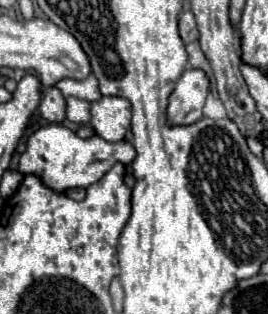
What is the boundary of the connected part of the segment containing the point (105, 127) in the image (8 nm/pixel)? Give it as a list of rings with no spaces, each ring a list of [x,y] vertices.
[[[123,97],[91,103],[91,127],[105,141],[121,141],[131,127],[131,103]]]

